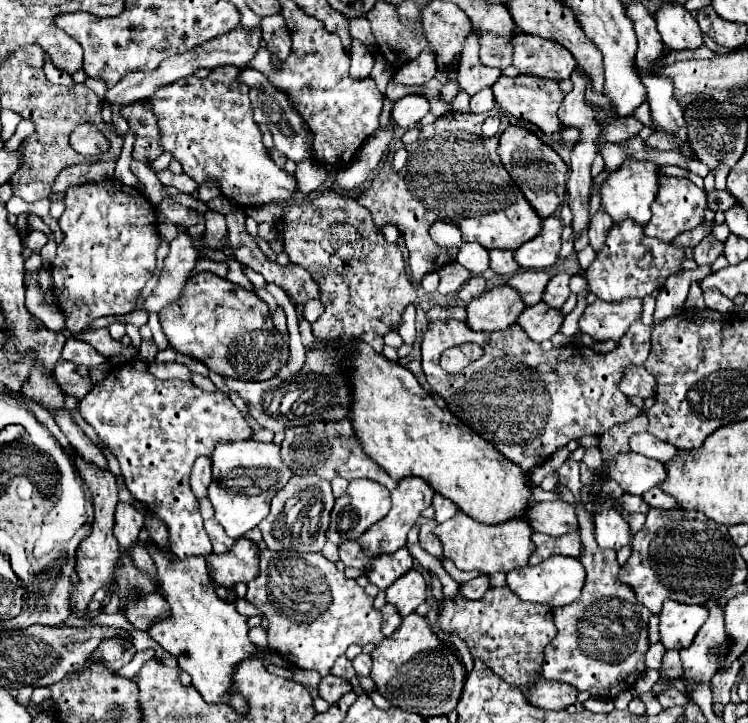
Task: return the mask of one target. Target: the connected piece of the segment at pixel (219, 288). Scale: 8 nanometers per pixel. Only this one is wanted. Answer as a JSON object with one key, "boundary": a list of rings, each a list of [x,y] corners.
{"boundary":[[[210,271],[188,277],[184,295],[172,307],[160,311],[160,325],[172,349],[192,355],[192,359],[200,359],[210,371],[232,379],[272,379],[290,357],[284,335],[274,329],[268,305],[256,293]]]}

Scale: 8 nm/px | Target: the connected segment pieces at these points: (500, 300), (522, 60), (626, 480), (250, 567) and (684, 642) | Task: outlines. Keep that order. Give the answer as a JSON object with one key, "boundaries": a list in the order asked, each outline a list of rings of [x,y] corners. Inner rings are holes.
{"boundaries":[[[[494,285],[468,303],[468,325],[474,331],[506,329],[516,323],[520,311],[524,309],[526,307],[524,303],[520,303],[520,295],[516,295],[512,287]]],[[[536,37],[536,57],[534,49],[526,43],[520,43],[520,55],[514,55],[514,65],[520,67],[522,75],[536,75],[546,79],[568,79],[572,69],[576,67],[576,61],[572,59],[572,53],[558,43],[546,41]]],[[[632,451],[616,455],[612,463],[604,463],[604,473],[614,479],[624,493],[632,495],[644,495],[666,479],[666,469],[660,461]]],[[[236,539],[234,547],[224,555],[208,555],[208,571],[216,585],[234,587],[236,583],[248,583],[256,577],[258,547],[248,539]]],[[[666,601],[660,611],[660,641],[666,649],[680,651],[692,643],[706,619],[708,609],[704,605],[684,605],[676,601]]]]}

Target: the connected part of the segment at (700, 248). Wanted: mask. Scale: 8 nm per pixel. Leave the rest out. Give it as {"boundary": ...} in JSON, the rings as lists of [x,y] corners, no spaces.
{"boundary":[[[708,235],[694,247],[694,261],[698,265],[710,265],[714,263],[716,257],[722,255],[722,251],[724,251],[724,243],[716,241],[714,235]]]}

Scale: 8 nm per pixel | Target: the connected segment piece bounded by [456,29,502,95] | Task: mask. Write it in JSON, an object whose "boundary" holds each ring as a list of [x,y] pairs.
{"boundary":[[[472,29],[468,33],[468,39],[464,39],[462,61],[460,61],[458,75],[456,75],[460,87],[468,95],[474,95],[484,87],[492,87],[492,83],[496,83],[496,79],[502,73],[502,71],[496,71],[496,69],[486,69],[480,63],[478,53],[480,53],[480,31]]]}

